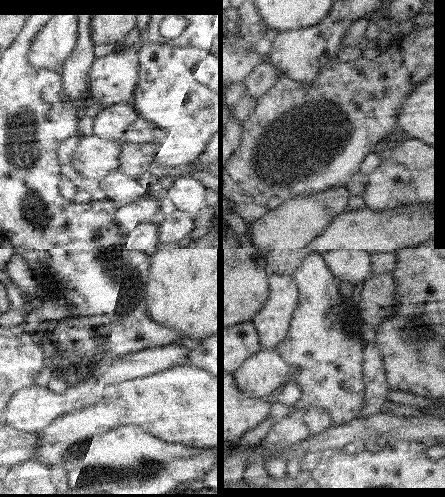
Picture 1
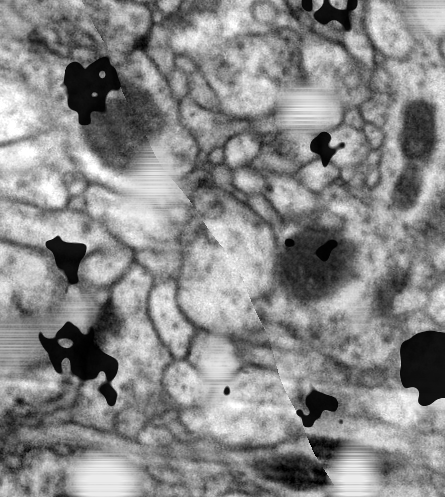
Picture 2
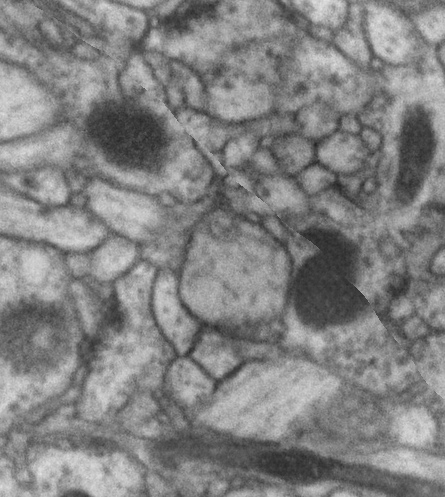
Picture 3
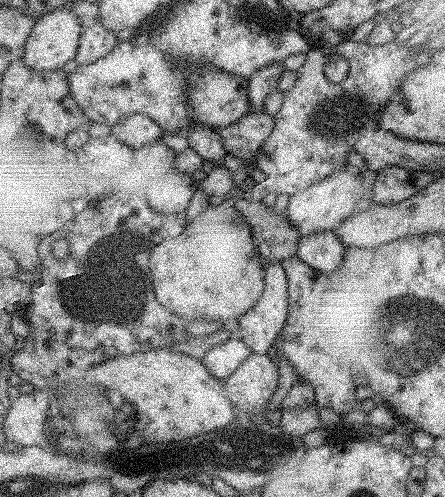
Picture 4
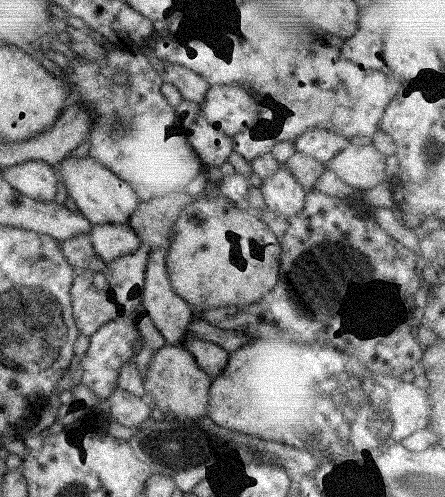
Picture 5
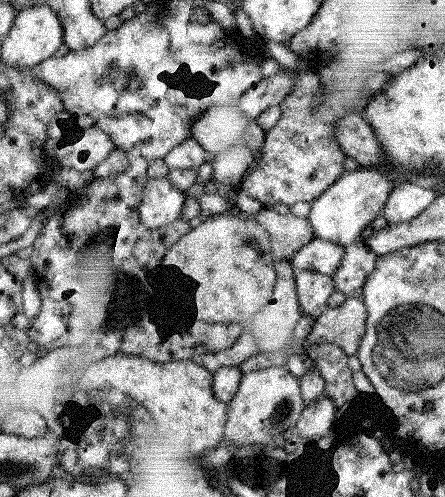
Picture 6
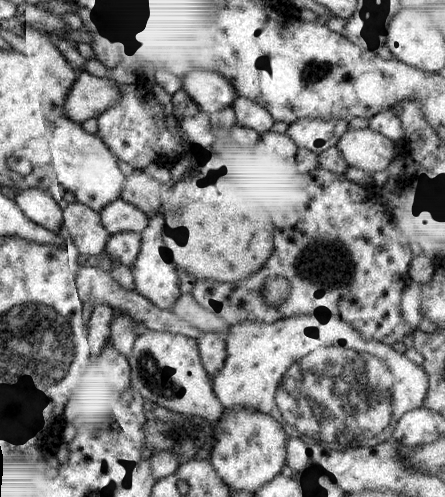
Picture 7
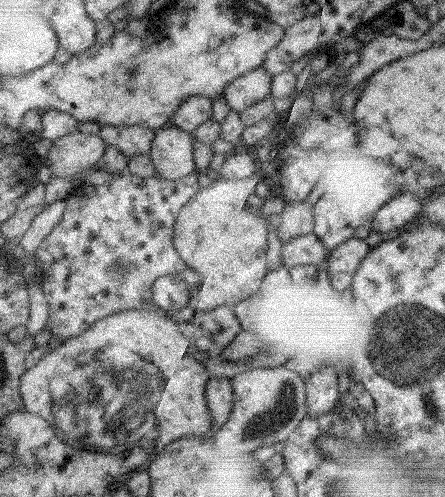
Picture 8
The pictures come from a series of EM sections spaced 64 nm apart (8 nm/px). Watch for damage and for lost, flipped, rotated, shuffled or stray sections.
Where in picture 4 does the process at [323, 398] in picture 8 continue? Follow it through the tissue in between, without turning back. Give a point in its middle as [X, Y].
[295, 423]

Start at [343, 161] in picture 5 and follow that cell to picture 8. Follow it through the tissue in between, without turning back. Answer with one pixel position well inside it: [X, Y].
[71, 155]

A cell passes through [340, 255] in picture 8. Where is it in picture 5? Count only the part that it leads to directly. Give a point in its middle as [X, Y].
[79, 250]

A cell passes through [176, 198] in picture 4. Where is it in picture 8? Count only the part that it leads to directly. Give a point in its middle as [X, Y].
[171, 154]

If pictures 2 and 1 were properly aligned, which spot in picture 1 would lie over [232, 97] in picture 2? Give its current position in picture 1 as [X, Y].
[196, 141]

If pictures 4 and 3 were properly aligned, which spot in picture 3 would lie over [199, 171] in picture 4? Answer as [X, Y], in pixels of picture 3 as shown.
[249, 169]

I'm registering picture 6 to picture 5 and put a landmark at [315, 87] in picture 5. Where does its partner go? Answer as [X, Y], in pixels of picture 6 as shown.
[133, 68]

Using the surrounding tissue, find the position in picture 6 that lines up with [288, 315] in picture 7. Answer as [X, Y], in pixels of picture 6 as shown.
[147, 353]

